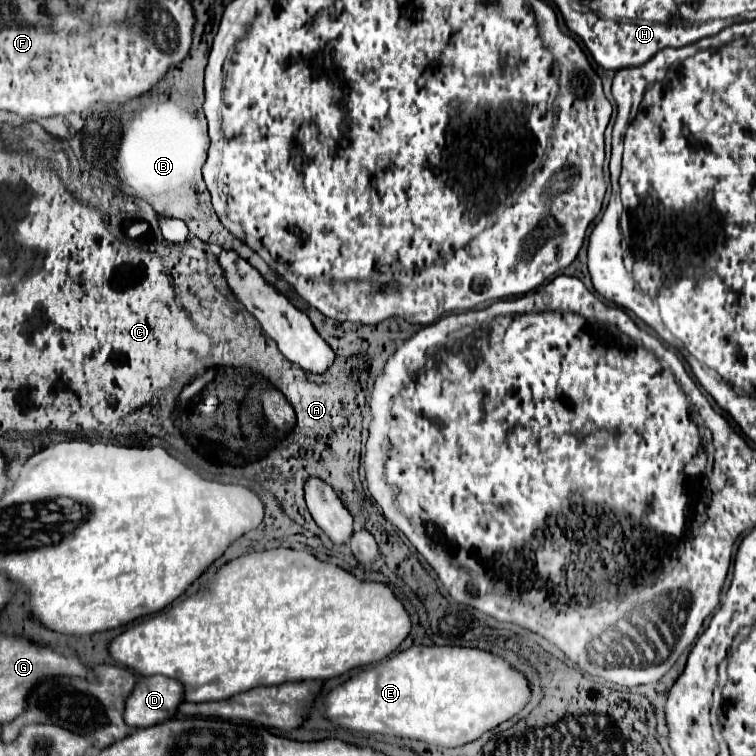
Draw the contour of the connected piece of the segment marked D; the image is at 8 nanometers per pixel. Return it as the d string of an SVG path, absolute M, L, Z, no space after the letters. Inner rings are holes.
M162 675L142 679L126 701L124 719L132 727L150 727L178 715L182 685Z

